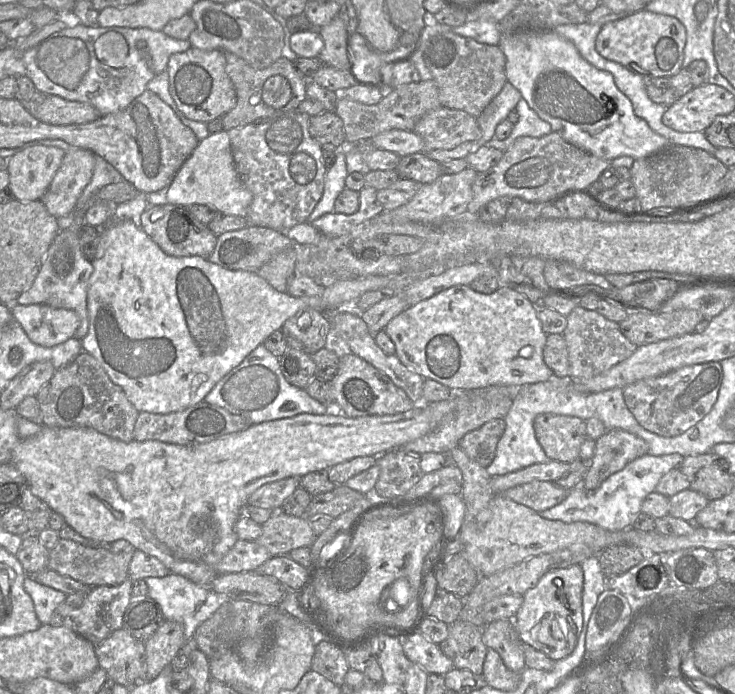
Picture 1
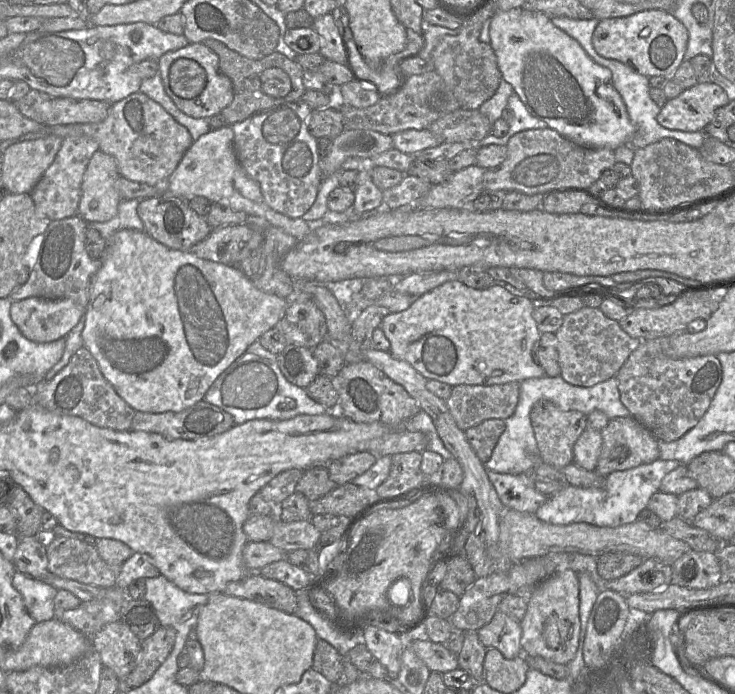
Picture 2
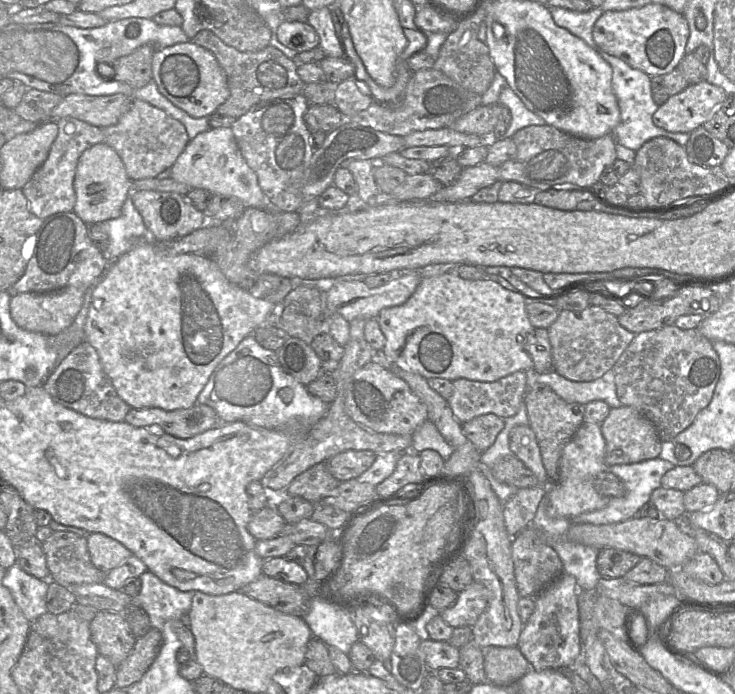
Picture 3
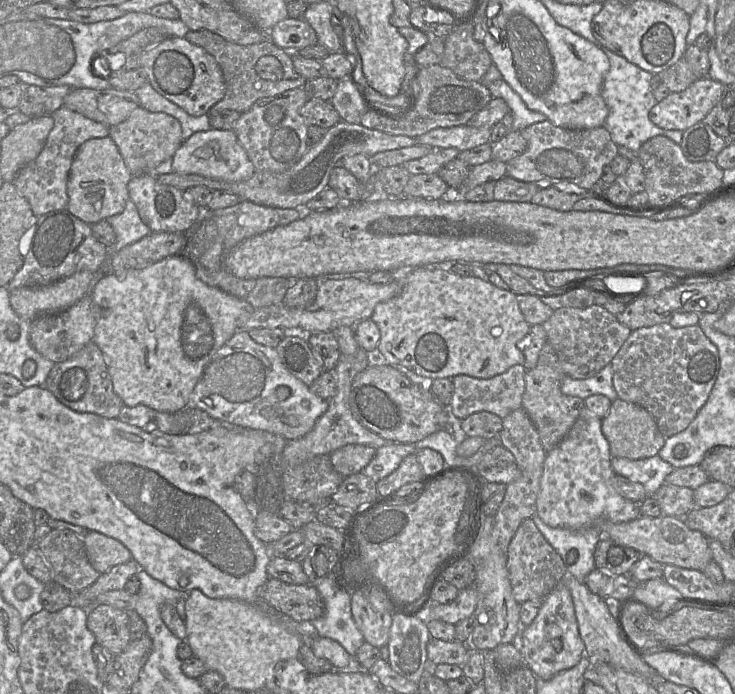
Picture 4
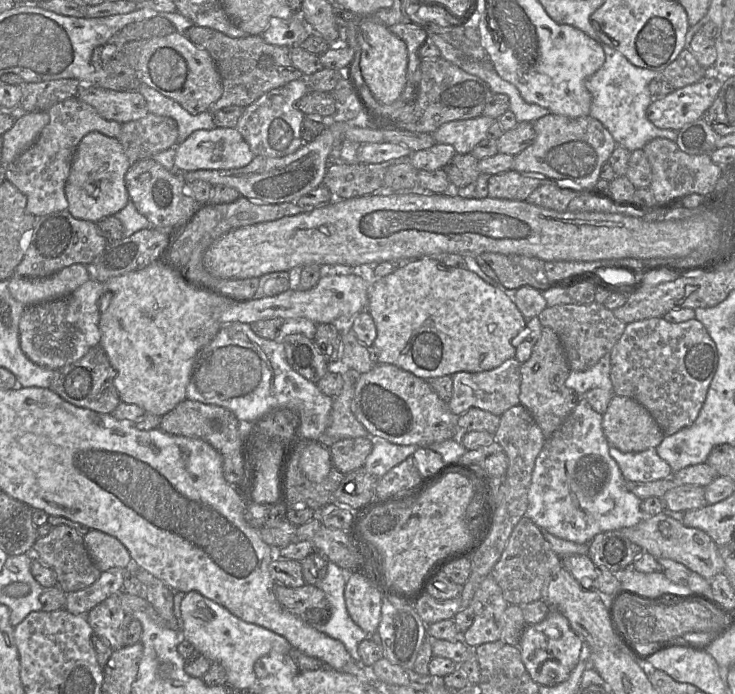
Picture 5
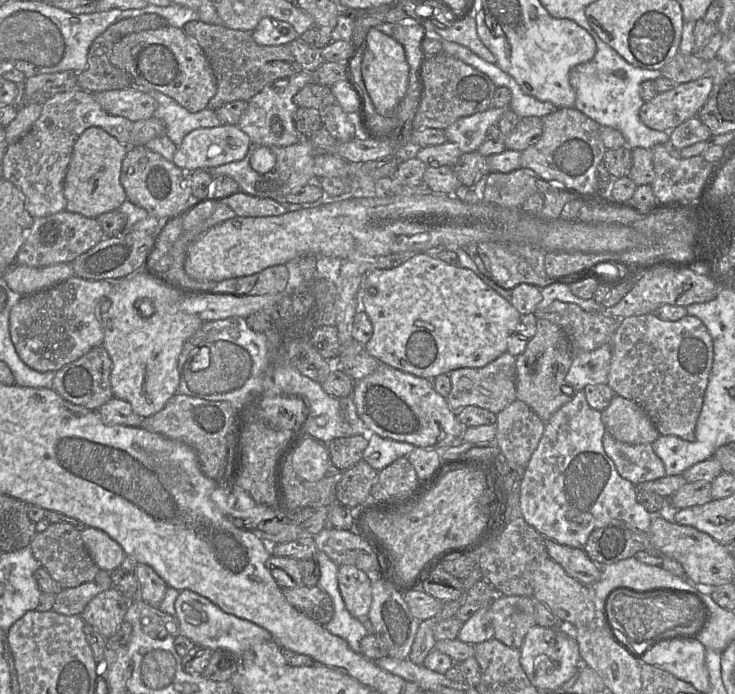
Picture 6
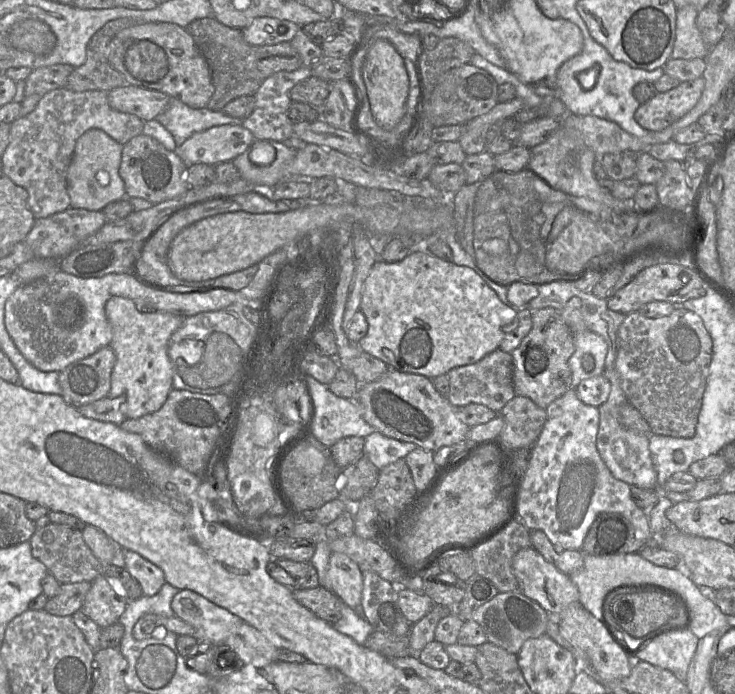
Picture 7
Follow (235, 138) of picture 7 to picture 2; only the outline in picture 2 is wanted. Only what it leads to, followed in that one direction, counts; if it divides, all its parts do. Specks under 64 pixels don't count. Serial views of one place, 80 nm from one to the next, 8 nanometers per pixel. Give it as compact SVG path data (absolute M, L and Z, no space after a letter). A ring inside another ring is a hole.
M231 125L209 131L194 141L168 180L169 191L175 197L185 199L195 196L205 197L213 203L235 211L243 211L249 217L265 219L270 226L280 228L299 241L307 238L313 230L313 226L302 218L289 218L267 205L259 184L247 175L236 157Z

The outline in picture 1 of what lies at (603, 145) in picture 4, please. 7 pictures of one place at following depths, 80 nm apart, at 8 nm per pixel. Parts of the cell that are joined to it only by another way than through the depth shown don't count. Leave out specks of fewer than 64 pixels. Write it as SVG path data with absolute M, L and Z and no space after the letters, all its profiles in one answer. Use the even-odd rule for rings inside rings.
M554 131L542 137L519 137L495 166L478 173L473 182L473 198L466 216L475 217L483 206L501 196L519 197L533 203L548 203L571 192L585 191L610 166L610 160L584 151Z

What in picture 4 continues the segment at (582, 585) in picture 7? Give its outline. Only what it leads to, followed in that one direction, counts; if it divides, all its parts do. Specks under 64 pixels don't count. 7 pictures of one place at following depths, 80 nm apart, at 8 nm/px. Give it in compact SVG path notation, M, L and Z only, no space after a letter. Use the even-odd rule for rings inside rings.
M661 577L638 582L633 598L655 611L669 611L683 596Z

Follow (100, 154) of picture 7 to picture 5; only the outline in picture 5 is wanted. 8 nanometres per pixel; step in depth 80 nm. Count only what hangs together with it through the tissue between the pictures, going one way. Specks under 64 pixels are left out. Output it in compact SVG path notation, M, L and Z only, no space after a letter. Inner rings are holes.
M99 132L86 134L75 151L65 183L67 210L75 218L94 223L122 210L130 199L125 185L125 174L130 165L121 143L116 138Z

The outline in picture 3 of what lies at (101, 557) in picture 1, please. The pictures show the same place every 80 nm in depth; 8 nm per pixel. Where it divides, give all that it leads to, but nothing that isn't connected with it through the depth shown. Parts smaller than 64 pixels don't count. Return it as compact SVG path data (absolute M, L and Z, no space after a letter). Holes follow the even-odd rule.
M54 531L41 543L50 572L49 580L65 587L102 583L105 572L92 563L87 540L73 532Z

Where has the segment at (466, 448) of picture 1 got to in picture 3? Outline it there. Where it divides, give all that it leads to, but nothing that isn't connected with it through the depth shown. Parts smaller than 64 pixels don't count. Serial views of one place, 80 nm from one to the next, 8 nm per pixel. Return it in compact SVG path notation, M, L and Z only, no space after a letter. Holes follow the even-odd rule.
M485 414L462 424L462 431L476 449L482 453L494 444L504 427L503 418L495 414Z

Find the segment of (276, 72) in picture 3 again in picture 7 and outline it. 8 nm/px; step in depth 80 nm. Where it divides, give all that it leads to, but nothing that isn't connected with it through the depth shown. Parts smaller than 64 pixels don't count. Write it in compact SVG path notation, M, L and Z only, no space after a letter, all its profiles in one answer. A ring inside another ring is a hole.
M214 17L192 21L186 28L204 56L210 72L214 92L207 108L223 111L225 105L241 96L254 96L263 81L279 71L294 71L303 66L302 59L290 42L274 45L250 45L242 35L242 29L223 25Z

